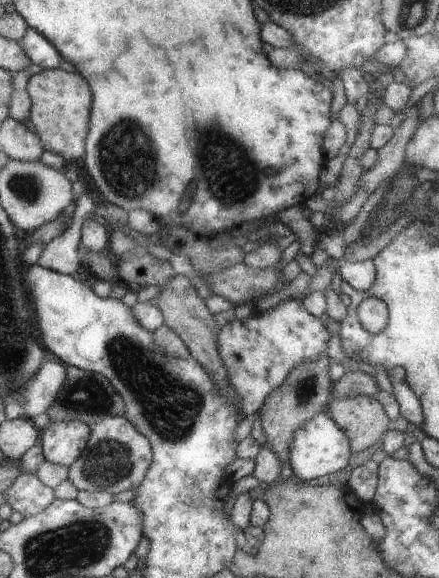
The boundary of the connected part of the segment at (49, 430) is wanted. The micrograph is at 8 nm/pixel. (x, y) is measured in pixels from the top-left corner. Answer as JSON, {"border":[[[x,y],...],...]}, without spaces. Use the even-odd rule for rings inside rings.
{"border":[[[79,421],[49,423],[39,431],[37,444],[51,464],[68,467],[85,448],[90,428]]]}

